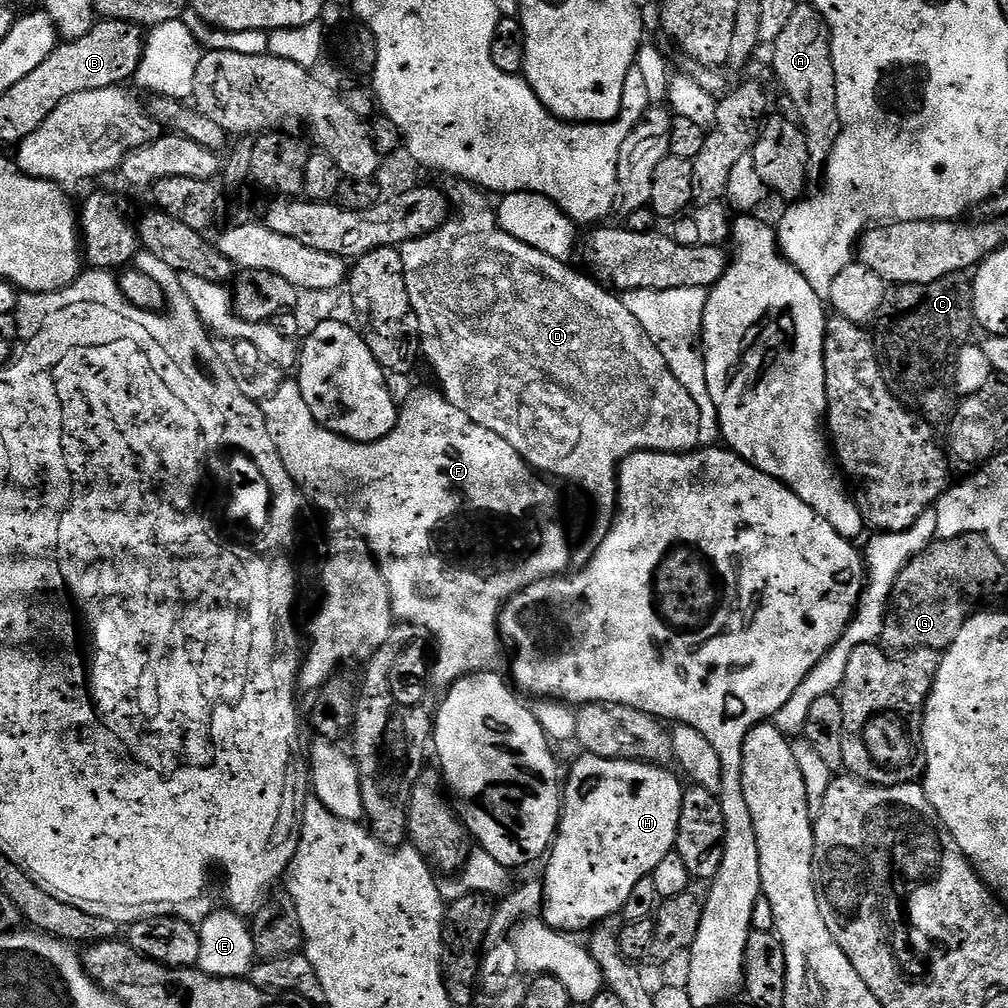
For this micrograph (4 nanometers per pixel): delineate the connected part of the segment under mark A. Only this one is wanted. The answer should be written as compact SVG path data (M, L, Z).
M800 3L790 18L790 26L784 27L782 34L778 34L770 52L772 52L772 68L776 71L776 80L784 87L783 95L790 97L800 115L799 125L803 128L808 143L808 163L813 169L823 169L828 163L830 154L834 150L834 142L840 133L840 119L836 106L836 79L832 61L832 32L824 16L811 3Z

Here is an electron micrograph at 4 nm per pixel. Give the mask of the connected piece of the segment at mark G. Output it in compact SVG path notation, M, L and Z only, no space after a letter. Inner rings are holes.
M963 532L958 538L949 540L933 540L926 550L912 557L902 574L898 574L892 587L892 598L888 602L888 613L879 643L896 654L912 652L915 648L949 648L954 638L958 638L958 630L962 630L968 617L983 605L980 603L992 600L999 594L1004 584L1004 572L1006 566L1002 558L994 554L994 546L990 546L990 542L986 542L986 538L976 532Z

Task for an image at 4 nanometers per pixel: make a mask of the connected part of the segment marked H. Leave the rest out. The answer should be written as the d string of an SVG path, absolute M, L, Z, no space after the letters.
M580 754L580 757L572 764L572 769L567 769L566 779L562 784L562 803L560 805L560 824L556 827L556 838L552 842L550 851L547 853L546 861L548 865L544 868L542 883L544 885L544 907L542 909L542 919L545 924L549 924L554 931L561 934L587 933L597 926L608 922L612 915L623 913L626 906L626 898L634 890L642 878L651 876L653 870L662 862L662 858L673 855L676 847L676 835L678 834L678 818L680 817L680 807L684 797L685 785L680 784L681 777L675 771L658 764L643 764L640 760L622 760L619 758L598 758L587 754Z

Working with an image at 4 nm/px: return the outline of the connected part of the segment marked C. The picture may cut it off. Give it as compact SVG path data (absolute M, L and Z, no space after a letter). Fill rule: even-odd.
M957 274L954 276L947 276L938 282L926 282L925 284L898 284L889 287L884 293L884 301L880 307L880 313L876 316L874 321L874 343L876 345L876 357L880 363L882 370L882 378L886 382L886 386L894 394L894 398L898 398L907 407L912 409L918 416L924 417L926 423L933 426L947 425L948 421L952 419L952 413L956 410L958 403L958 393L956 391L956 359L965 344L969 343L968 336L974 329L974 313L972 310L972 280L967 275Z

